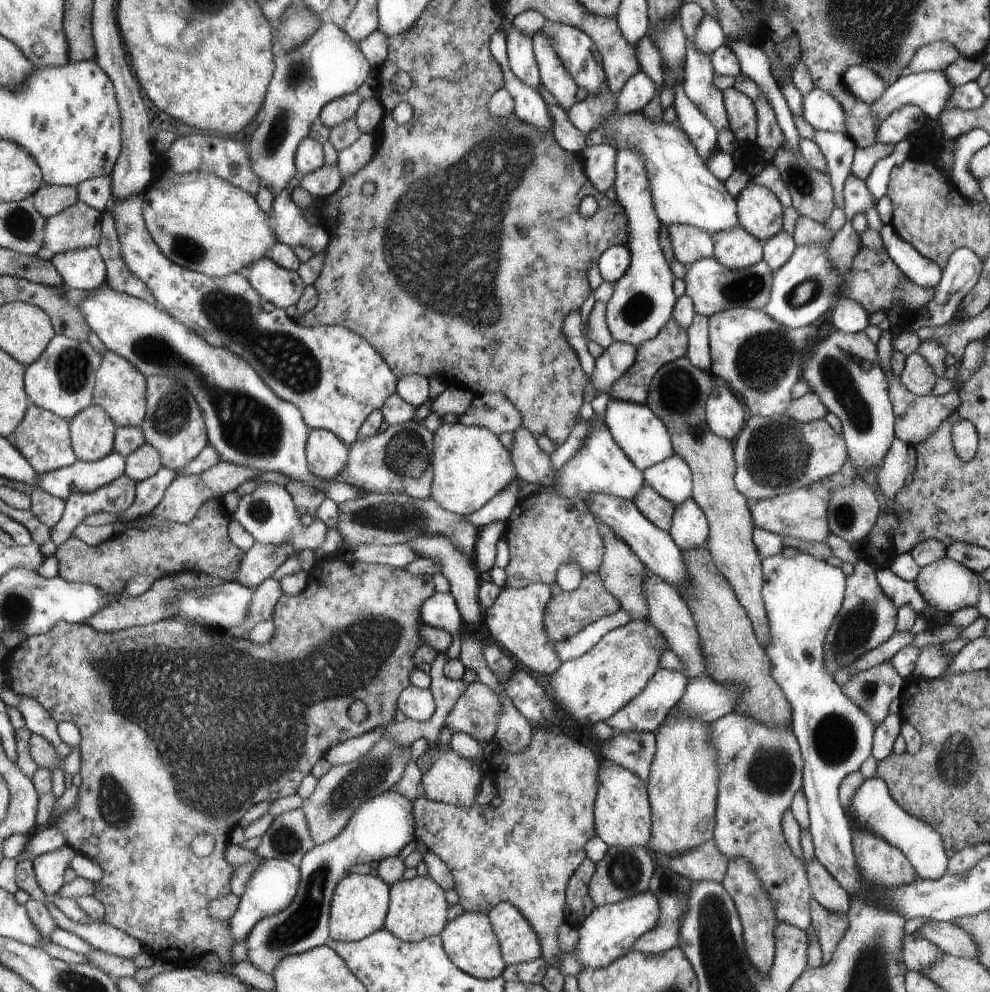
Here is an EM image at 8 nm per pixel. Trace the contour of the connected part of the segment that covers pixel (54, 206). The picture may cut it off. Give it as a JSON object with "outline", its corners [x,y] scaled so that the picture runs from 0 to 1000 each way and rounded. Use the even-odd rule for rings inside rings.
{"outline":[[[45,185],[35,196],[36,208],[46,220],[55,220],[81,204],[81,192],[75,186]]]}

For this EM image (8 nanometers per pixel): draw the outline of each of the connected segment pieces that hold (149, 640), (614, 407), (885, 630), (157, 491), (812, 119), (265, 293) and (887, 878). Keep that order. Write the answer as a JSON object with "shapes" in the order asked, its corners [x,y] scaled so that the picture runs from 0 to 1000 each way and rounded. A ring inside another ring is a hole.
{"shapes":[[[[332,561],[325,563],[325,565],[319,565],[315,578],[311,581],[311,587],[309,589],[309,593],[305,595],[305,597],[299,599],[299,601],[293,601],[291,599],[286,599],[283,601],[283,605],[279,607],[279,611],[277,611],[277,619],[276,626],[277,631],[279,631],[279,637],[277,637],[277,641],[271,645],[271,647],[267,647],[267,649],[259,649],[257,647],[251,647],[251,641],[245,643],[238,643],[238,641],[218,641],[218,639],[224,639],[225,635],[218,632],[210,632],[212,633],[202,633],[200,631],[194,631],[194,629],[188,629],[189,626],[185,624],[179,624],[178,622],[172,622],[170,624],[162,624],[160,627],[156,627],[154,629],[139,631],[139,632],[129,632],[125,635],[120,635],[119,637],[101,637],[97,635],[93,629],[89,627],[84,628],[72,628],[69,626],[61,626],[51,637],[46,637],[46,639],[41,639],[40,641],[32,641],[32,643],[27,643],[20,649],[20,651],[13,655],[13,659],[6,663],[6,667],[4,667],[4,675],[8,677],[12,683],[12,694],[18,698],[18,700],[22,700],[22,702],[30,702],[30,704],[34,704],[34,706],[38,706],[42,712],[46,713],[46,716],[59,726],[59,728],[67,728],[72,727],[76,728],[80,731],[82,735],[82,740],[84,742],[82,750],[80,753],[82,754],[82,759],[84,760],[84,777],[82,778],[85,781],[85,790],[81,794],[80,798],[80,808],[77,810],[77,815],[73,815],[69,821],[63,823],[61,827],[59,827],[57,833],[65,839],[65,843],[69,845],[69,854],[72,858],[76,857],[81,861],[86,861],[90,863],[93,867],[96,867],[103,873],[103,876],[107,877],[107,885],[103,887],[103,889],[97,890],[97,901],[103,909],[106,911],[107,922],[106,928],[108,930],[113,931],[113,933],[117,933],[121,938],[125,938],[129,944],[133,944],[142,950],[143,953],[146,954],[148,959],[153,961],[157,965],[165,965],[166,968],[170,970],[174,970],[177,973],[186,973],[186,971],[191,969],[199,969],[207,962],[218,962],[220,966],[222,966],[223,979],[231,981],[231,977],[236,974],[236,966],[234,966],[234,956],[239,952],[238,948],[236,948],[236,944],[234,944],[234,940],[232,940],[232,933],[230,933],[229,927],[220,927],[220,925],[214,925],[212,923],[212,918],[210,917],[210,913],[212,909],[216,907],[216,905],[220,905],[220,903],[228,903],[228,901],[232,901],[234,899],[234,885],[236,881],[236,873],[231,869],[228,869],[228,865],[226,865],[226,857],[228,857],[228,851],[231,850],[230,841],[241,832],[244,824],[247,823],[247,819],[253,817],[255,813],[260,811],[262,808],[269,806],[278,806],[283,803],[287,804],[287,802],[294,802],[295,800],[299,800],[301,798],[301,794],[303,794],[305,787],[308,786],[309,783],[312,782],[313,779],[316,778],[317,771],[320,770],[321,767],[324,766],[328,760],[339,752],[343,750],[343,748],[347,748],[349,746],[356,745],[360,742],[364,742],[366,740],[370,740],[374,738],[374,736],[378,736],[378,734],[382,734],[382,732],[386,732],[386,730],[392,730],[394,726],[397,726],[400,720],[400,706],[402,702],[404,702],[404,698],[414,690],[414,659],[418,661],[418,657],[424,653],[424,649],[426,649],[426,643],[424,643],[424,639],[422,639],[422,635],[424,635],[424,631],[427,631],[426,627],[424,627],[424,619],[425,612],[429,609],[429,607],[437,601],[440,597],[440,588],[438,587],[438,583],[436,583],[435,579],[425,579],[418,580],[414,579],[410,575],[410,572],[396,572],[392,570],[386,569],[362,569],[362,567],[358,567],[356,571],[349,571],[343,563],[340,561]],[[360,706],[366,706],[368,710],[371,710],[372,713],[372,724],[370,726],[366,726],[366,728],[358,728],[358,726],[354,726],[354,722],[352,722],[352,714],[356,712],[357,708]],[[202,841],[212,841],[216,846],[216,856],[213,861],[210,861],[208,864],[200,864],[194,858],[194,847],[198,845],[198,843],[202,843]]],[[[616,401],[612,409],[611,425],[624,450],[627,451],[644,474],[656,473],[657,470],[677,462],[682,457],[679,439],[675,430],[664,416],[654,407],[632,405]]],[[[868,564],[863,577],[854,583],[853,609],[833,643],[834,675],[840,679],[840,683],[848,672],[861,676],[863,667],[871,659],[877,658],[901,642],[907,621],[903,607],[891,597],[891,592],[887,589],[886,573],[879,567]]],[[[164,471],[155,481],[138,486],[138,497],[133,510],[125,517],[125,525],[130,526],[135,522],[148,519],[157,510],[164,506],[168,492],[172,490],[175,476]]],[[[822,88],[810,97],[810,115],[824,131],[855,134],[855,112],[833,91]]],[[[267,258],[242,275],[256,286],[265,305],[275,304],[279,309],[294,314],[308,295],[308,286],[301,273],[281,268],[272,258]]],[[[863,831],[861,838],[863,863],[875,887],[885,893],[909,895],[928,886],[922,871],[907,854],[883,839],[867,835],[867,831]]]]}

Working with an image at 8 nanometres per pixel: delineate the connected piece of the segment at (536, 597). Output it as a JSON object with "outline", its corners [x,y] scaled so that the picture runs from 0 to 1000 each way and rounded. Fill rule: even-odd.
{"outline":[[[539,588],[525,594],[509,592],[489,621],[498,643],[521,668],[549,681],[558,681],[568,667],[562,657],[562,646],[552,637],[551,616],[556,603],[559,603],[559,595],[555,589]]]}

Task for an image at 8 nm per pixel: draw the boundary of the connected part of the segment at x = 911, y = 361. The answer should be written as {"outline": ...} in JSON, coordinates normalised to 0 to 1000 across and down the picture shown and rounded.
{"outline":[[[926,354],[914,360],[914,368],[908,379],[914,390],[926,398],[938,398],[946,382],[941,368]]]}

